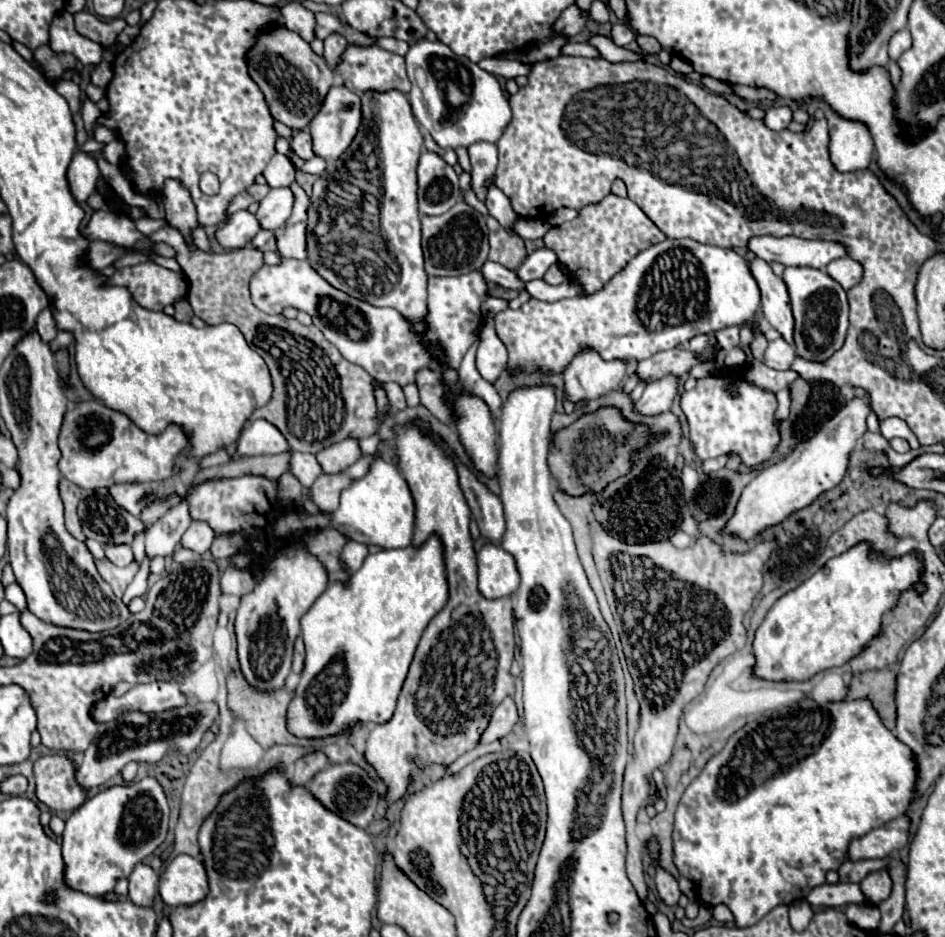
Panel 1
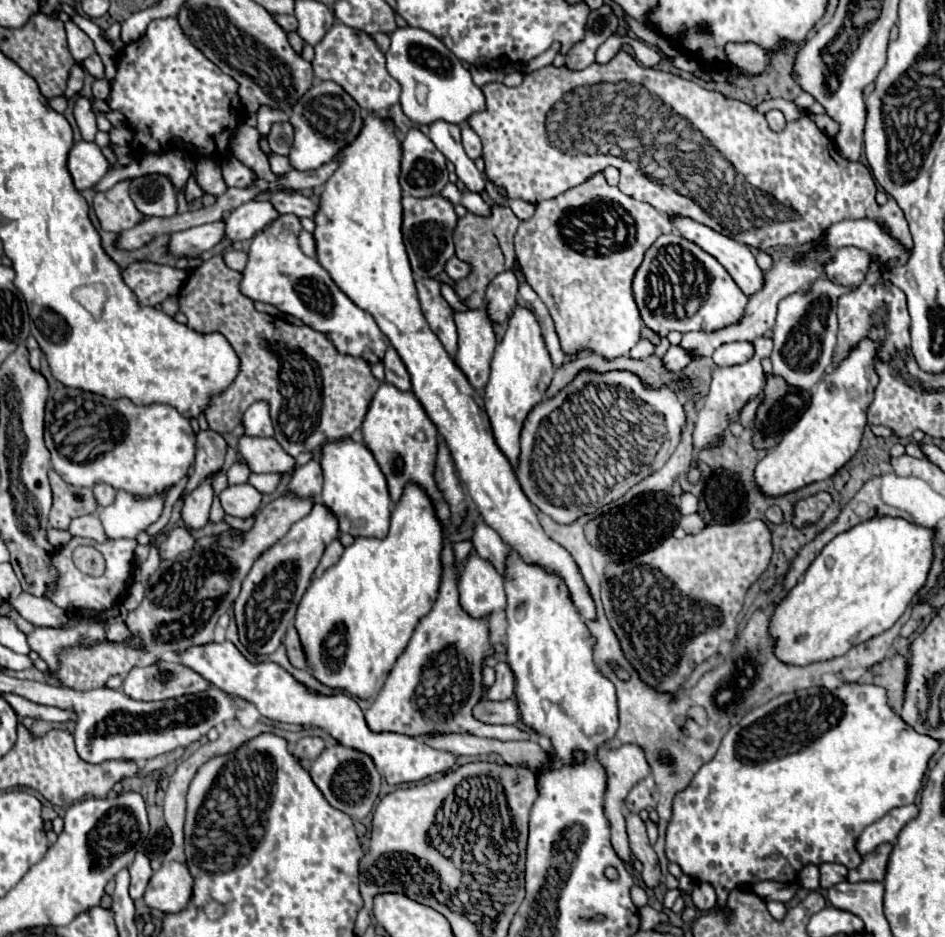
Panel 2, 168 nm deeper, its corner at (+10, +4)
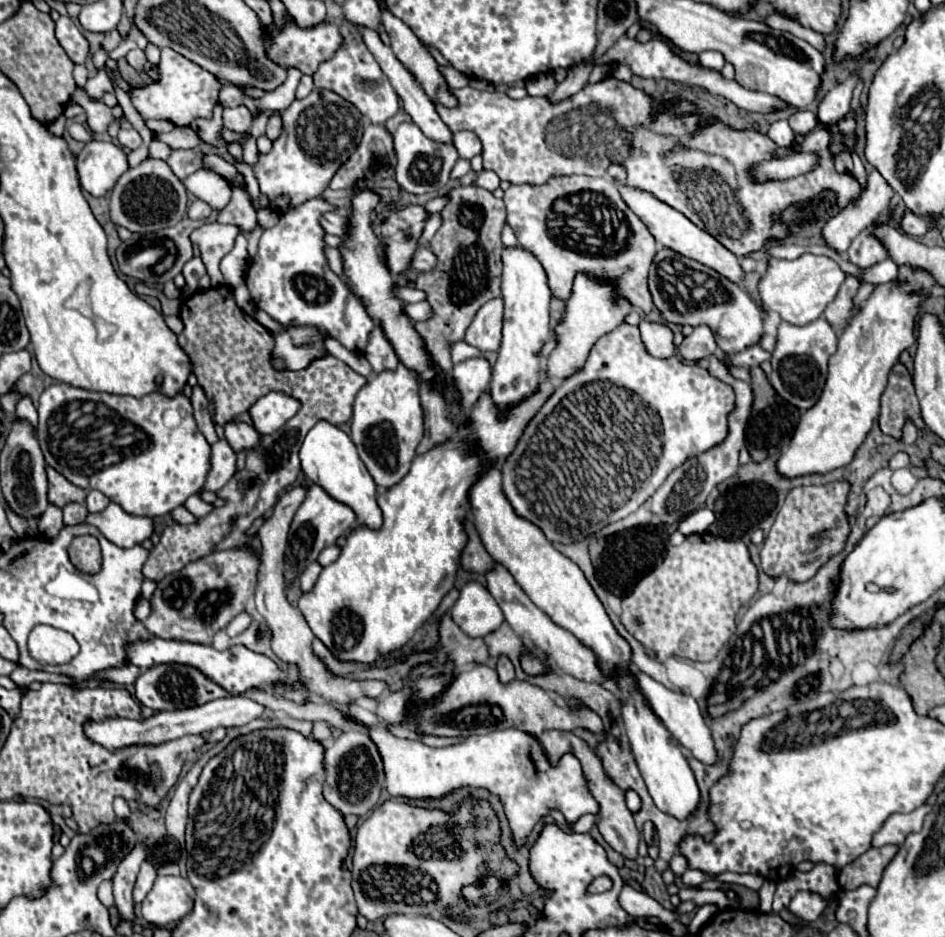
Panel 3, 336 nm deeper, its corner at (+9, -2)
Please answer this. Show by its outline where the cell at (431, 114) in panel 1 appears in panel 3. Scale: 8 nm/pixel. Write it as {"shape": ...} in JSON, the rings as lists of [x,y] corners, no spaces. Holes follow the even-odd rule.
{"shape":[[[383,12],[383,26],[391,38],[391,50],[395,56],[399,56],[401,64],[407,64],[411,72],[415,72],[415,80],[423,84],[423,92],[435,102],[445,108],[455,108],[459,100],[455,100],[455,94],[451,92],[437,60],[429,52],[429,48],[411,32],[409,26],[405,26],[399,18],[395,18],[391,12]]]}

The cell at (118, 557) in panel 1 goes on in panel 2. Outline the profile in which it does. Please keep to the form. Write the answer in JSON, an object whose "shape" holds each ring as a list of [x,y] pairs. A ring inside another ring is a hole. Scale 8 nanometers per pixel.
{"shape":[[[86,514],[86,516],[78,516],[70,522],[70,534],[72,536],[84,536],[84,538],[92,538],[98,542],[108,540],[106,534],[102,534],[102,524],[98,522],[98,516],[94,514]]]}

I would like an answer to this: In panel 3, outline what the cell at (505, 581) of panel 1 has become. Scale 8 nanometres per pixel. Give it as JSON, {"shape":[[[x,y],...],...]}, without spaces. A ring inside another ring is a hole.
{"shape":[[[475,580],[461,588],[461,594],[451,608],[451,616],[461,626],[461,630],[473,638],[497,630],[505,620],[491,592],[487,592],[487,588]]]}

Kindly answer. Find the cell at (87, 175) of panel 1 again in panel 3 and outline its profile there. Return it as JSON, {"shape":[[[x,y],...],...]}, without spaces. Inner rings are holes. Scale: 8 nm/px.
{"shape":[[[87,142],[77,156],[77,174],[83,190],[105,196],[129,168],[125,152],[113,142]]]}

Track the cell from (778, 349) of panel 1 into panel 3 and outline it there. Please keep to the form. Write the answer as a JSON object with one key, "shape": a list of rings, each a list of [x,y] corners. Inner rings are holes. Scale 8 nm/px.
{"shape":[[[715,356],[709,358],[709,368],[707,370],[717,380],[729,384],[733,388],[733,392],[735,392],[735,408],[733,408],[733,412],[729,416],[729,434],[727,434],[727,438],[723,442],[719,442],[717,446],[713,446],[707,452],[703,452],[703,456],[695,456],[695,458],[683,462],[679,468],[675,468],[675,472],[671,472],[671,476],[667,476],[665,484],[651,496],[651,500],[649,500],[651,510],[665,524],[679,522],[681,518],[685,518],[693,510],[701,508],[703,502],[705,502],[705,498],[709,496],[709,492],[719,482],[723,482],[729,476],[733,476],[737,472],[737,466],[739,466],[737,460],[739,460],[739,450],[745,444],[745,426],[747,426],[747,418],[749,418],[751,406],[753,406],[753,390],[751,390],[751,384],[749,382],[743,382],[743,380],[733,378],[731,372],[727,370],[727,366],[719,358],[715,358]]]}

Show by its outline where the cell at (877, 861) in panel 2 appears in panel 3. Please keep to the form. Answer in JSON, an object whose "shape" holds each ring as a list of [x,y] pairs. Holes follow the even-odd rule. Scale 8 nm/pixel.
{"shape":[[[883,846],[883,848],[867,850],[855,862],[851,862],[839,870],[839,876],[837,876],[839,886],[843,890],[853,890],[861,884],[877,886],[885,866],[891,862],[891,858],[895,854],[897,854],[897,846]]]}

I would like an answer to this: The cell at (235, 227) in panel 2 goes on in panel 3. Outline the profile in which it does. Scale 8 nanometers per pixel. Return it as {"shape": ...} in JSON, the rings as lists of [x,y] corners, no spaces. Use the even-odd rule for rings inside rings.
{"shape":[[[203,224],[201,228],[197,228],[191,234],[193,244],[199,248],[201,252],[201,260],[211,276],[211,284],[213,286],[221,286],[225,284],[221,272],[219,272],[219,264],[223,260],[225,254],[231,252],[231,248],[235,246],[235,238],[243,234],[243,230],[235,224]]]}

